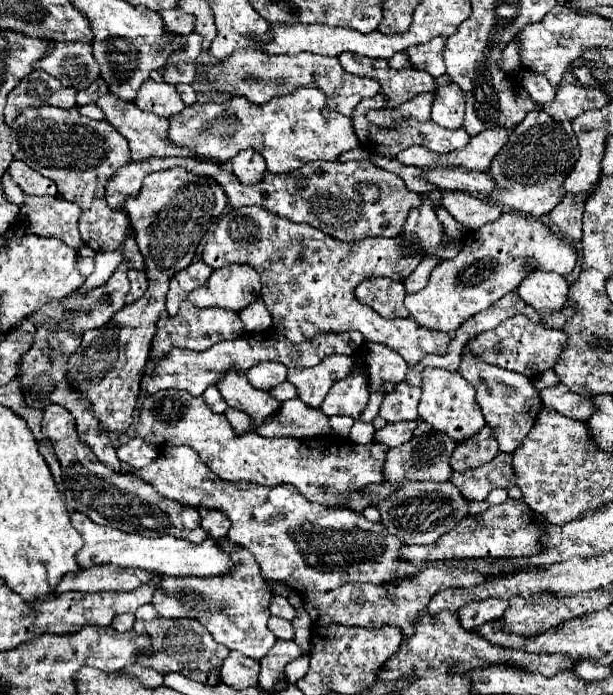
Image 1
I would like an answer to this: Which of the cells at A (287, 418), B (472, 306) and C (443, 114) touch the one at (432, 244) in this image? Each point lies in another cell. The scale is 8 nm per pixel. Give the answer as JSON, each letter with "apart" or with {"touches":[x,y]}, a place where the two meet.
{"A":"apart","B":{"touches":[455,255]},"C":"apart"}

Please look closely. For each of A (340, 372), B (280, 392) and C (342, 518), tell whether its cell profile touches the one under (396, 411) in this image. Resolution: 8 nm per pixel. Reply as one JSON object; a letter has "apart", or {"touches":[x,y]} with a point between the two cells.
{"A":"apart","B":"apart","C":"apart"}

